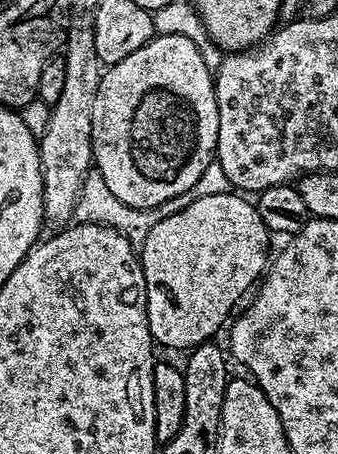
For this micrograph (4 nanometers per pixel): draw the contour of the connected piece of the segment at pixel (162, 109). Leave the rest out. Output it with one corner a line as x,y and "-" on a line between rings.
160,33
146,42
134,55
126,55
116,65
109,65
103,70
98,87
98,95
94,99
94,115
92,116
92,160
94,169
102,175
106,186
122,201
130,207
150,209
165,203
174,196
182,195
190,191
198,179
202,179
202,171
214,164
216,159
216,144
218,143
218,103
216,102
216,83
213,70
206,67
198,47
190,43
190,39
182,39
182,35
166,35

